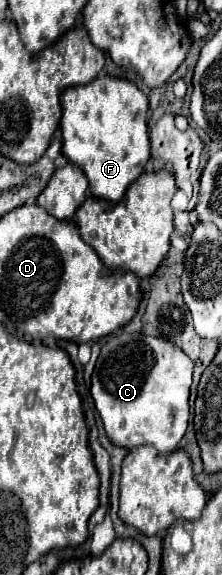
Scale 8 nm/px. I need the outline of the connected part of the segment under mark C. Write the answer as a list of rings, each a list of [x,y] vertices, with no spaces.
[[[122,333],[108,339],[90,387],[108,439],[124,449],[154,445],[160,457],[172,453],[188,427],[192,369],[192,359],[166,339],[144,333]]]

